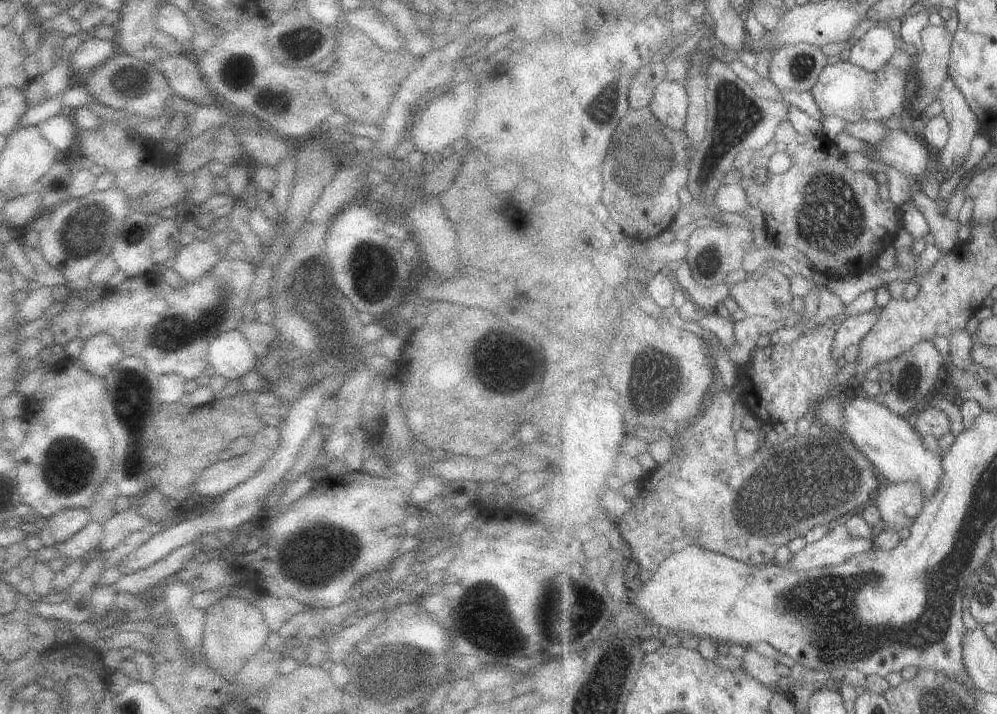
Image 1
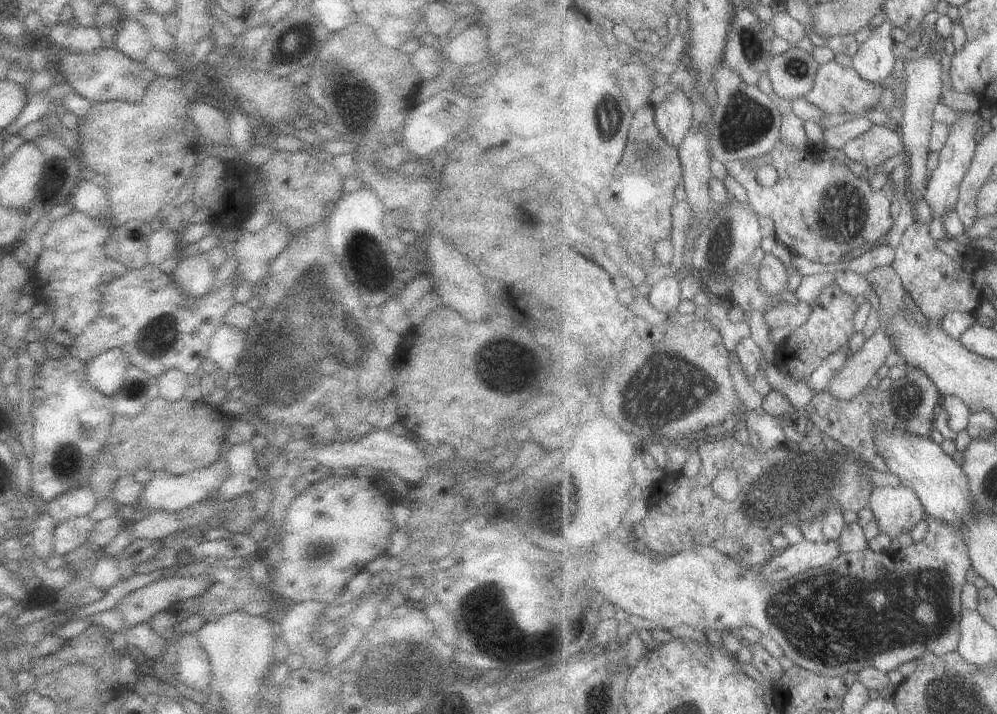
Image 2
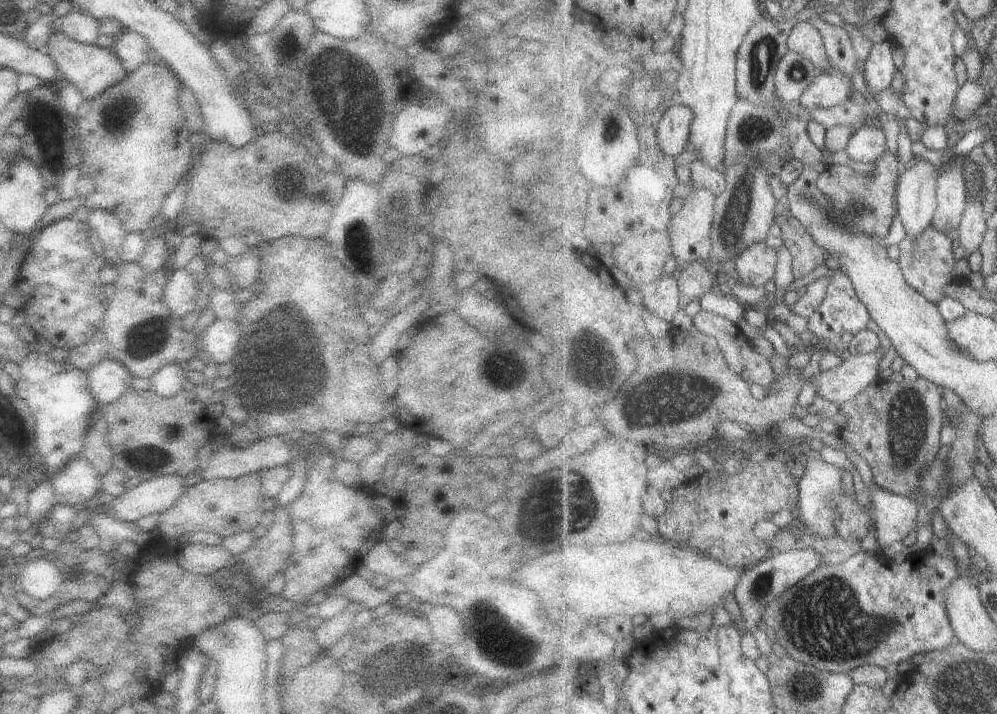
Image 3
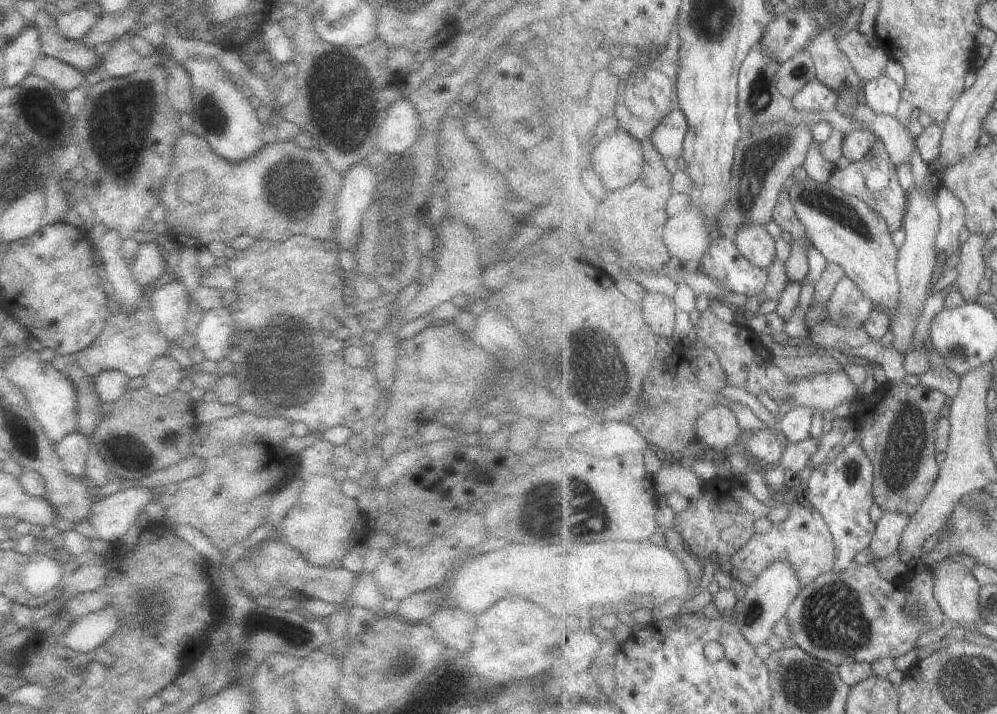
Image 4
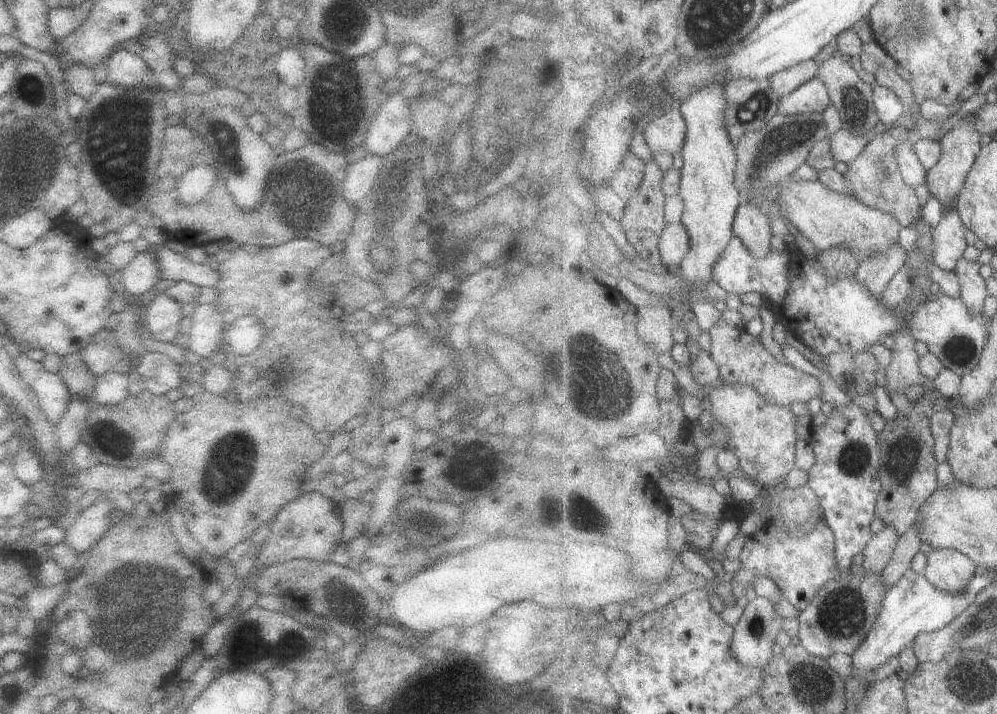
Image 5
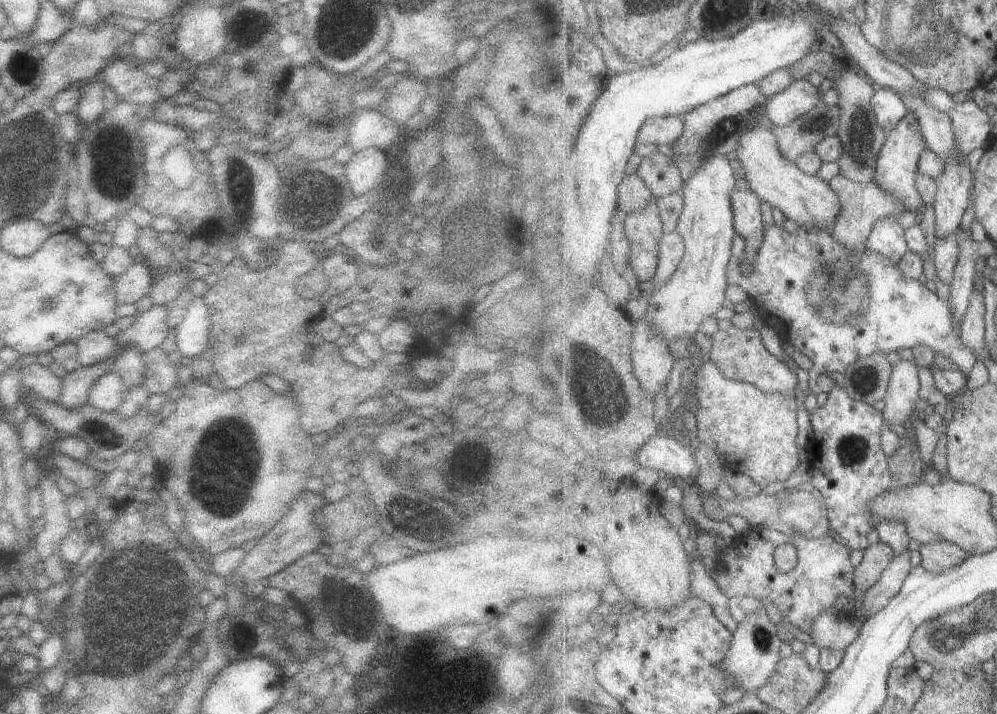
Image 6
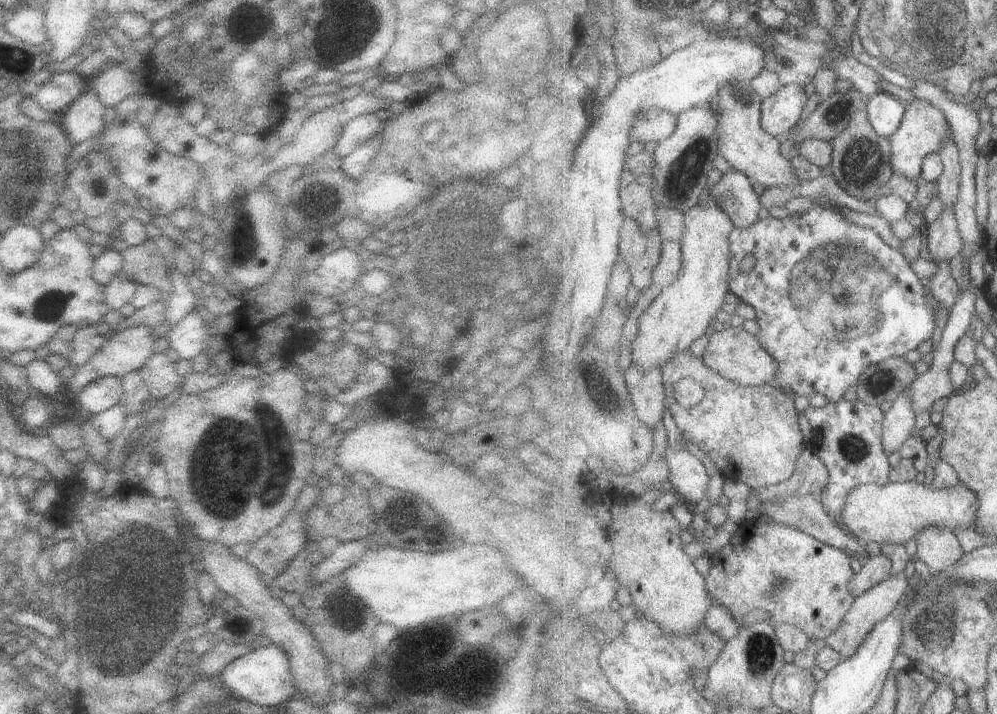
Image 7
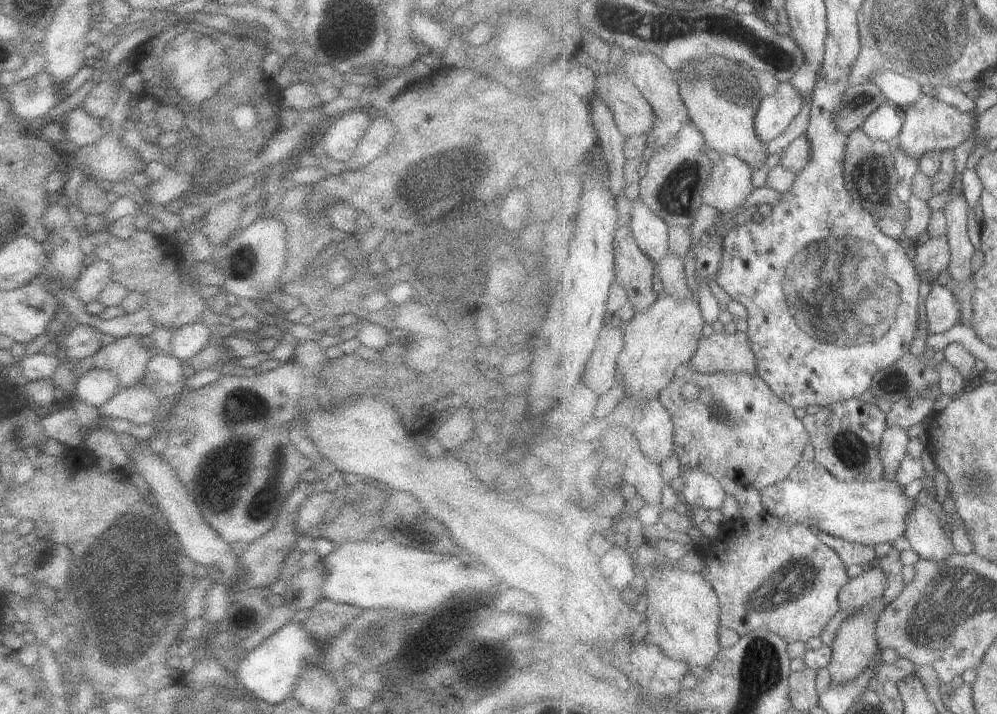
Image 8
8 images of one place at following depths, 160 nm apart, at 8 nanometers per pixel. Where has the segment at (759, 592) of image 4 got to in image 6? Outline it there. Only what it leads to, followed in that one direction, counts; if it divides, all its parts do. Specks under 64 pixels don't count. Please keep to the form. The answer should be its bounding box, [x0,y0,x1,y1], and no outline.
[722,608,784,696]

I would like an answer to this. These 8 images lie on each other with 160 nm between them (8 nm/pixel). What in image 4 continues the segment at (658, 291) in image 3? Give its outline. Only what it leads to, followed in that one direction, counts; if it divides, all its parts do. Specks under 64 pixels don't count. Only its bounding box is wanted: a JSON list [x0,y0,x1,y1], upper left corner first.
[643,291,678,338]

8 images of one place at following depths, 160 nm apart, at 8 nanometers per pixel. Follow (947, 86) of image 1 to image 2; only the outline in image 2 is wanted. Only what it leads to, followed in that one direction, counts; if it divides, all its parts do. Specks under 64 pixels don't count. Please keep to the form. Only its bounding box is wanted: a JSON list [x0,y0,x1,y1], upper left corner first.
[924,112,981,220]

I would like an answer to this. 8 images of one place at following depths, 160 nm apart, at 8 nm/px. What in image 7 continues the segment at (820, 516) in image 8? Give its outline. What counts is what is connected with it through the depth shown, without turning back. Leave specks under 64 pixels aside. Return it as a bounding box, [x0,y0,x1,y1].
[754,449,978,545]

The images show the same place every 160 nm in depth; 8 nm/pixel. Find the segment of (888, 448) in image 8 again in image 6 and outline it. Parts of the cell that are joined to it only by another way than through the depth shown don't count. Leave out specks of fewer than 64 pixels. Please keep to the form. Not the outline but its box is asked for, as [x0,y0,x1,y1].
[882,360,919,426]

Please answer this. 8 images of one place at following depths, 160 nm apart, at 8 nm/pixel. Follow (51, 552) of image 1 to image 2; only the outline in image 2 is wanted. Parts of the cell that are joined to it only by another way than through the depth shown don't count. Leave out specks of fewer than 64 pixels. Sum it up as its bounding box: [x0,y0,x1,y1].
[53,515,95,556]

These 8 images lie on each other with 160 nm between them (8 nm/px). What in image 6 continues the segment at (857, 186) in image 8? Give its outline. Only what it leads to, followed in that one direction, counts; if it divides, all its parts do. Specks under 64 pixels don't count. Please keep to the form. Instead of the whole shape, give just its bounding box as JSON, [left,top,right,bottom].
[833,67,886,183]

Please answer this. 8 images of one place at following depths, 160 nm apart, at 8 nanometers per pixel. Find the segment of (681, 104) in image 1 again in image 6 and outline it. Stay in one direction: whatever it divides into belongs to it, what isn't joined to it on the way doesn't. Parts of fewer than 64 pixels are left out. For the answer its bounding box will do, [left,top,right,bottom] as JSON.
[638,116,685,150]

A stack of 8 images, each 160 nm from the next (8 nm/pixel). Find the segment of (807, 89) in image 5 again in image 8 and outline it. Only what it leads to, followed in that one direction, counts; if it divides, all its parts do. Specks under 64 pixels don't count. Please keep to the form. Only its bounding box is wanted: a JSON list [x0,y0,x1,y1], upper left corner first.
[754,81,804,144]

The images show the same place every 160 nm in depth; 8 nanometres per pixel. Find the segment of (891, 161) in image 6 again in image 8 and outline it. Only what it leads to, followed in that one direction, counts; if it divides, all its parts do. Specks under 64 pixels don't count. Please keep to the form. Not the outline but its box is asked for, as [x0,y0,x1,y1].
[897,94,978,157]

